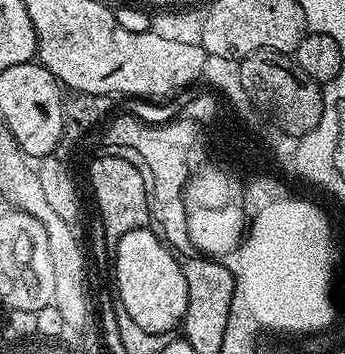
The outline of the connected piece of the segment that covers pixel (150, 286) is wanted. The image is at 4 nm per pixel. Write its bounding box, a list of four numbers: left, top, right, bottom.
[115,229,188,336]

